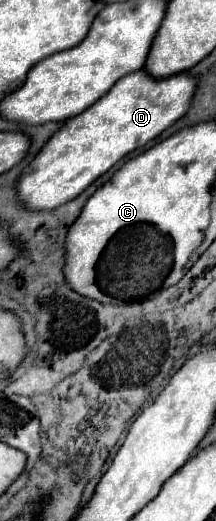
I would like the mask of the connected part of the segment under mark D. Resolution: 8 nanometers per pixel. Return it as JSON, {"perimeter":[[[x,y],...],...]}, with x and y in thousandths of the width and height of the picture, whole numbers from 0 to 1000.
{"perimeter":[[[648,132],[593,140],[426,205],[306,240],[204,278],[167,305],[120,321],[83,347],[83,374],[139,401],[250,401],[361,378],[426,347],[519,324],[565,301],[722,267],[759,248],[815,236],[889,198],[889,171],[917,155],[870,136],[769,152],[704,152]]]}

